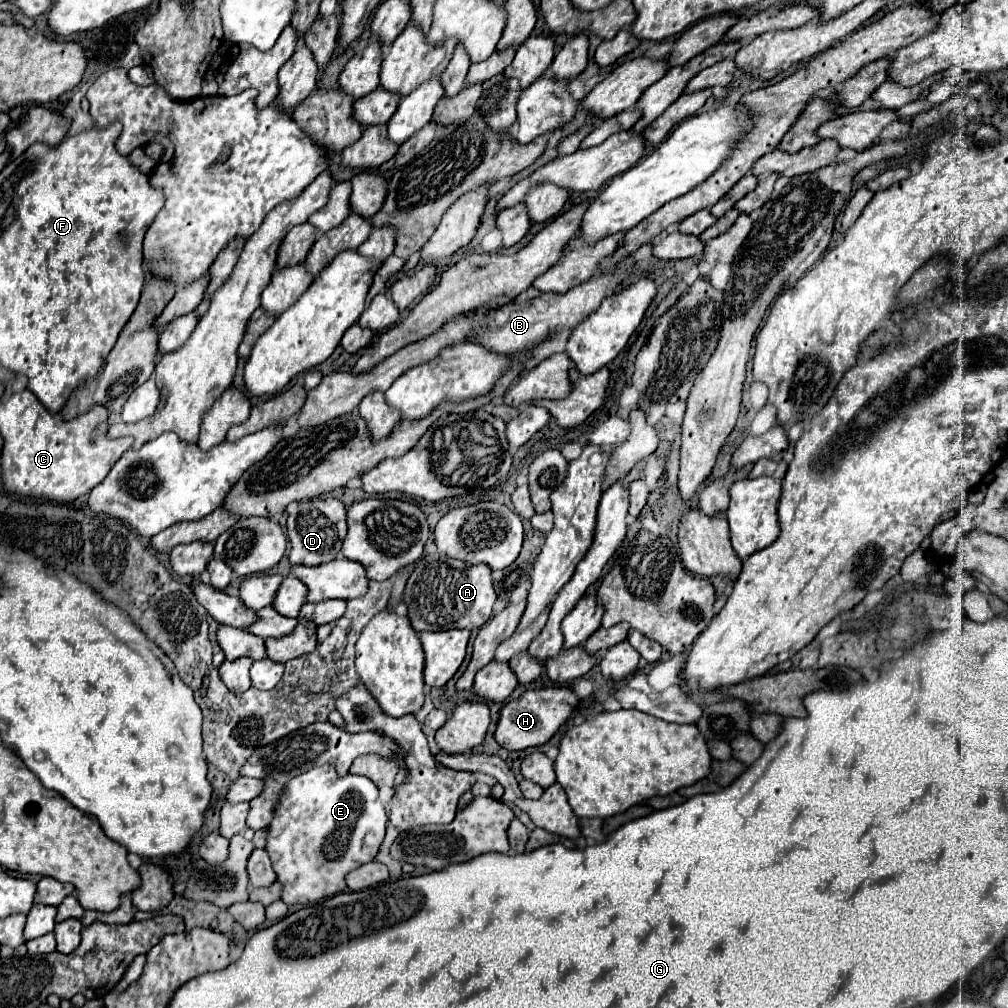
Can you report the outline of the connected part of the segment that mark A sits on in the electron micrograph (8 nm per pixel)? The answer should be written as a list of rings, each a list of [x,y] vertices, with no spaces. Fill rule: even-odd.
[[[444,554],[422,556],[410,574],[404,590],[404,604],[414,630],[448,630],[448,628],[480,628],[488,622],[496,594],[492,588],[490,568],[486,564],[466,564]]]

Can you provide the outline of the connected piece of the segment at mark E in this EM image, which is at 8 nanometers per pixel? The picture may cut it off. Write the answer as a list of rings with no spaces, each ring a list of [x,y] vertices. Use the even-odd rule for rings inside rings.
[[[318,766],[300,774],[292,782],[288,782],[280,798],[280,804],[276,808],[276,814],[268,826],[270,832],[268,832],[268,844],[266,844],[266,852],[270,854],[272,866],[278,874],[278,882],[284,886],[282,900],[286,904],[306,906],[306,904],[318,904],[326,898],[348,892],[344,878],[352,870],[376,858],[386,834],[386,822],[388,822],[388,814],[378,798],[378,788],[374,786],[372,780],[364,776],[348,774],[338,778],[332,766]]]

